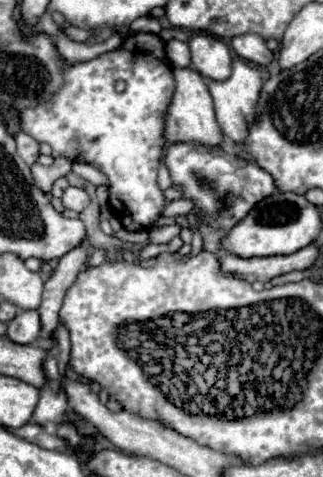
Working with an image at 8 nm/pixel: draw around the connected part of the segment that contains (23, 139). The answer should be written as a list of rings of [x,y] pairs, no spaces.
[[[18,133],[16,135],[16,145],[18,145],[18,153],[20,157],[28,163],[28,165],[34,165],[38,161],[38,155],[40,155],[40,145],[34,137],[30,137],[28,133]]]

